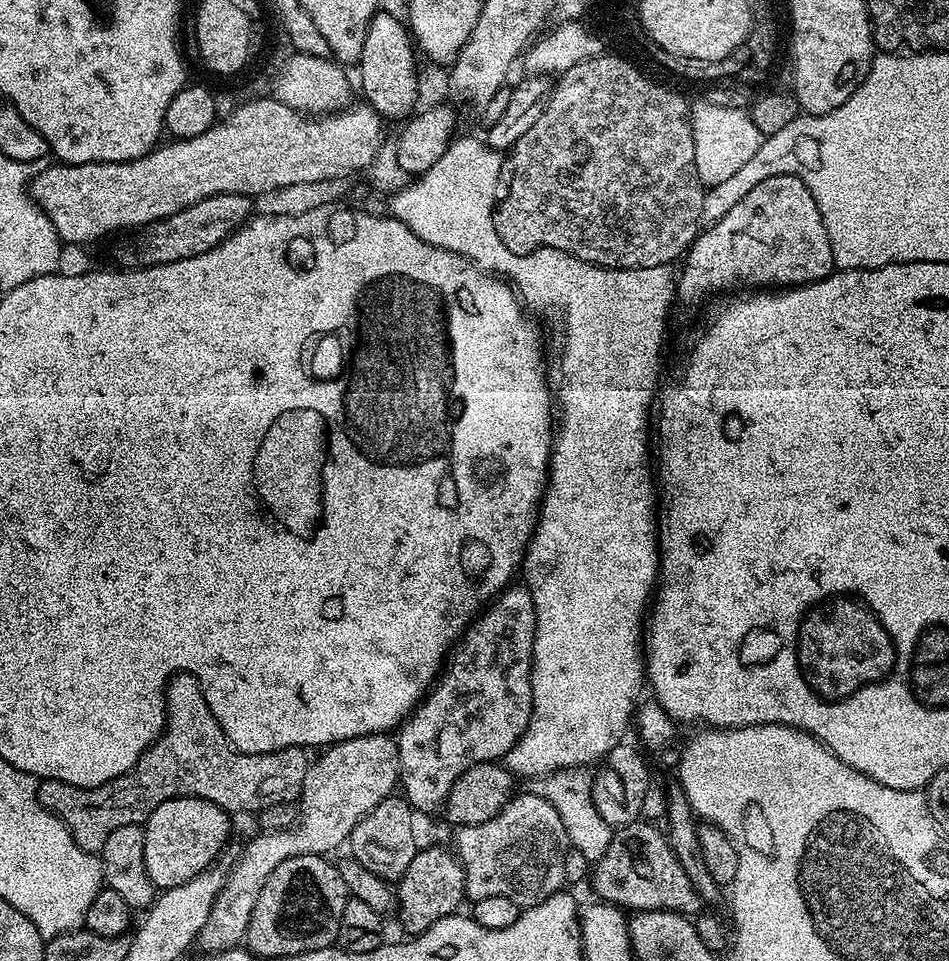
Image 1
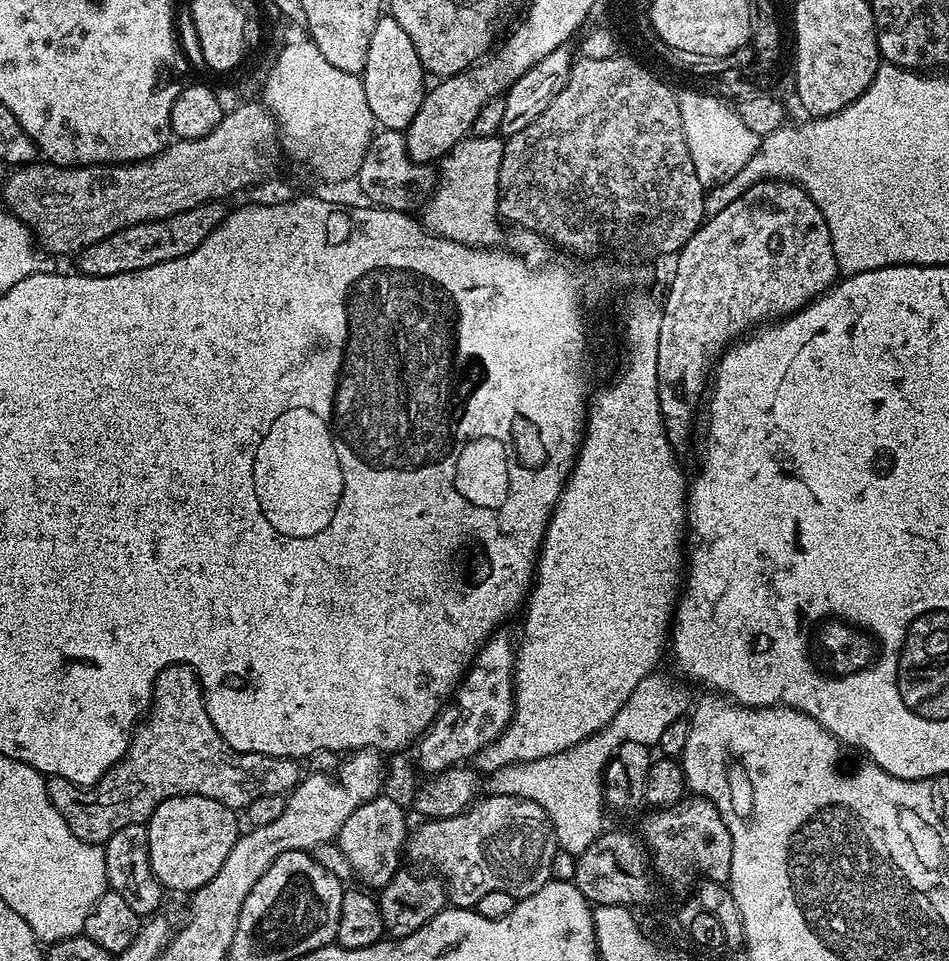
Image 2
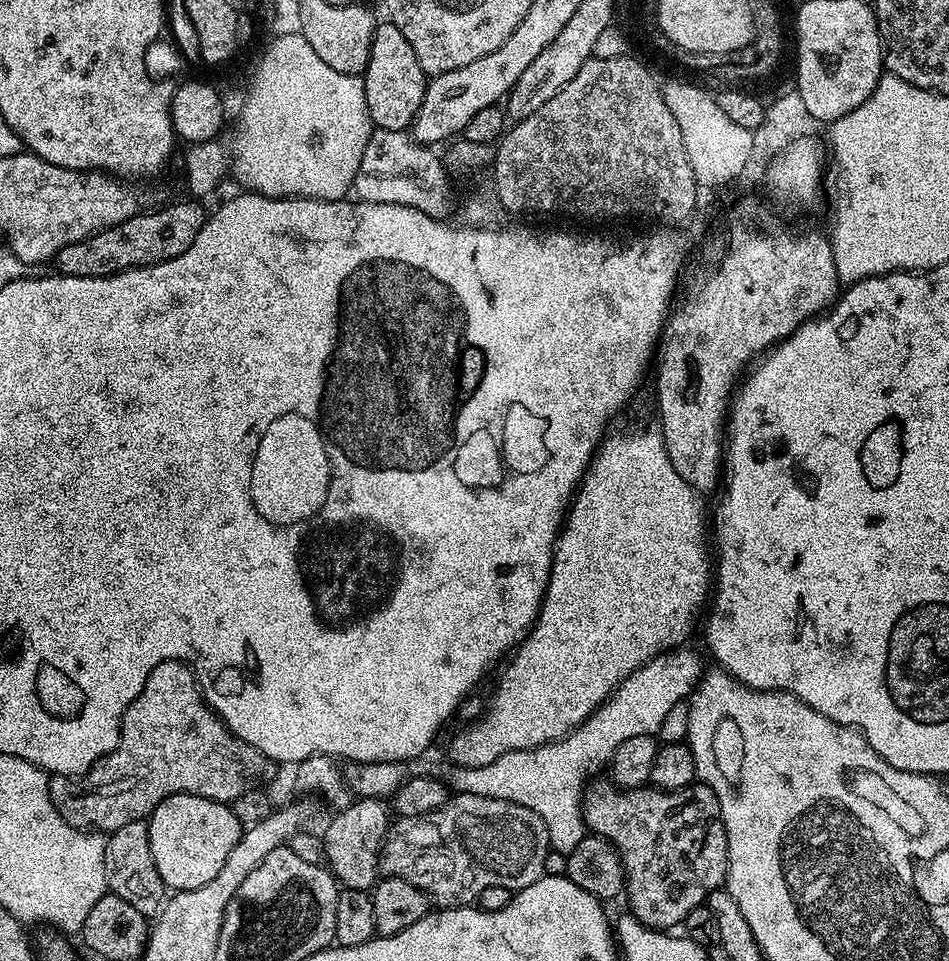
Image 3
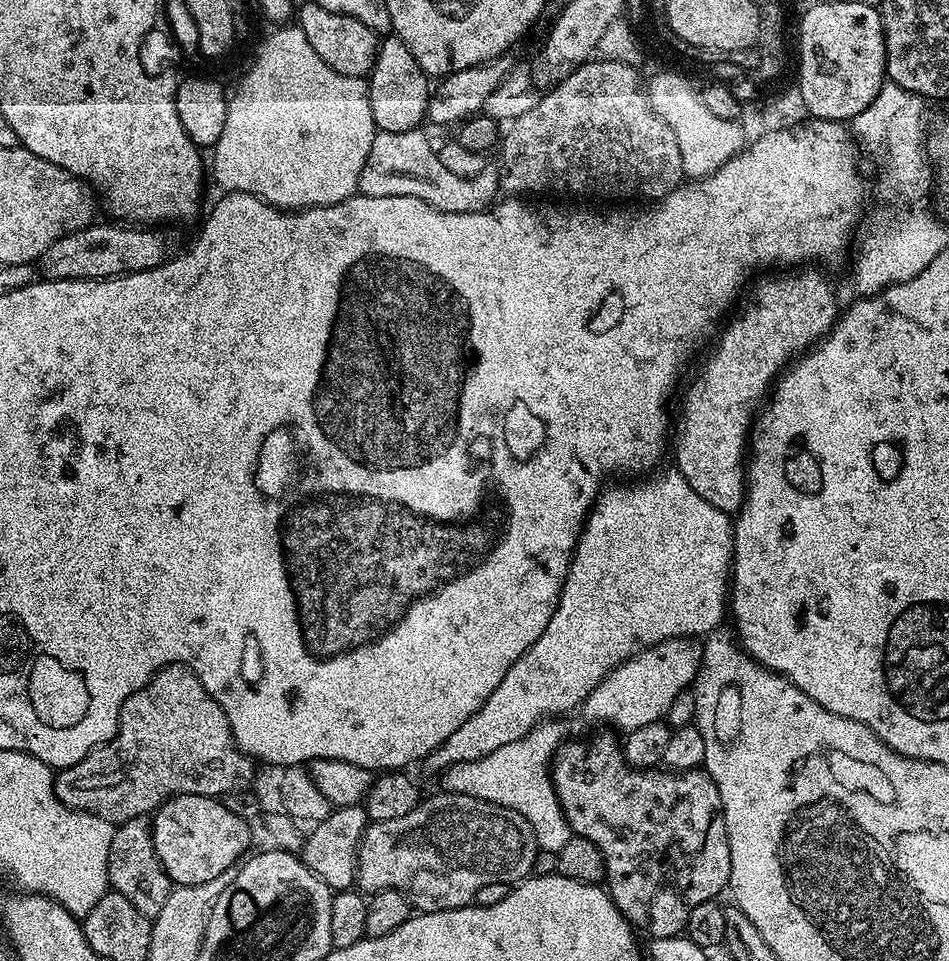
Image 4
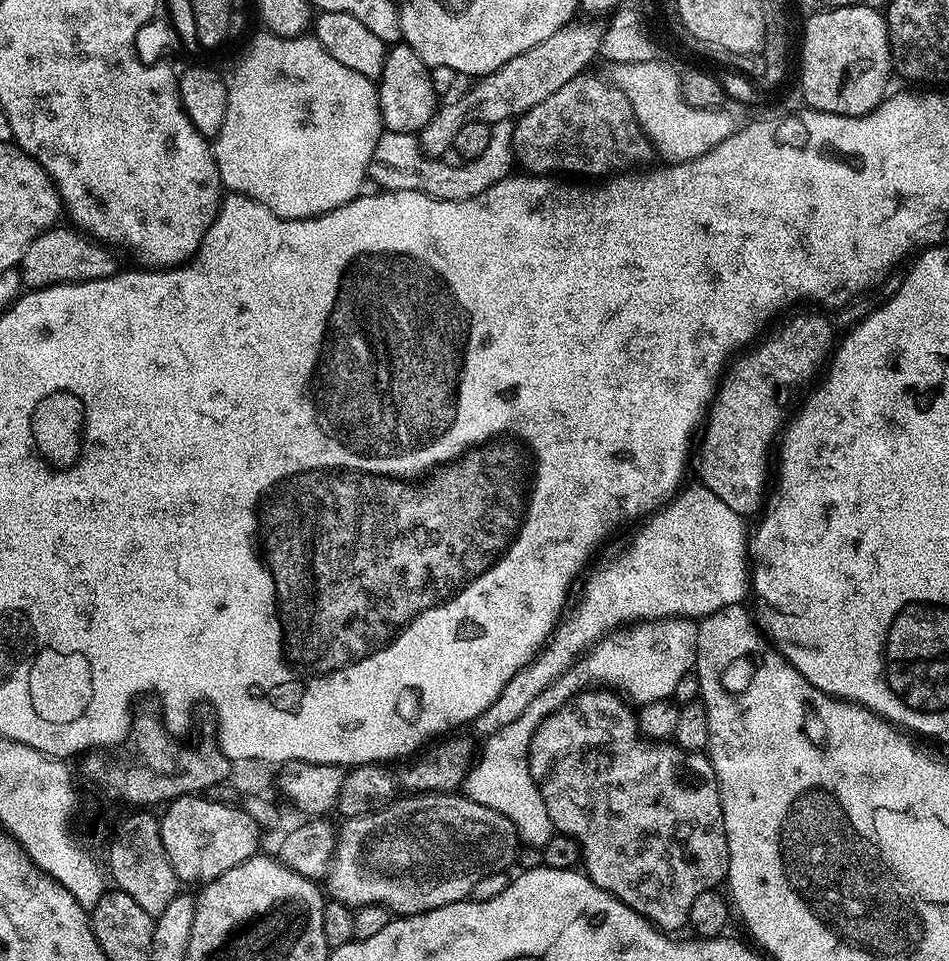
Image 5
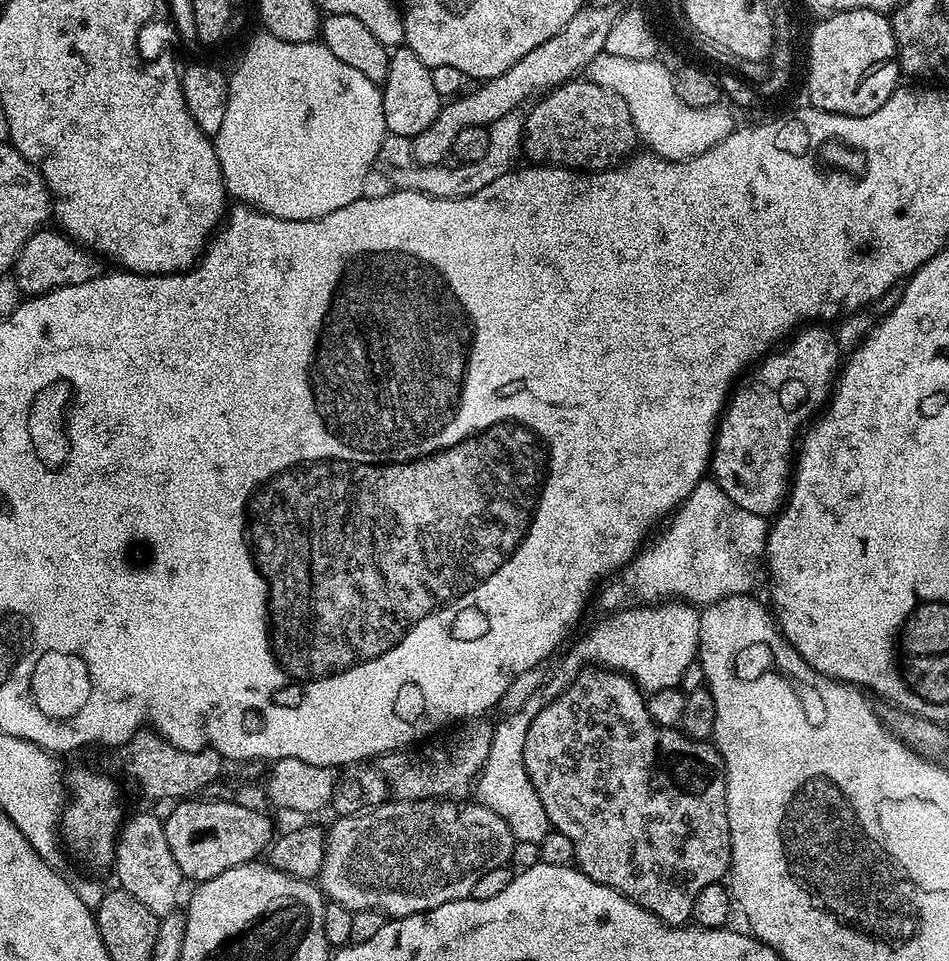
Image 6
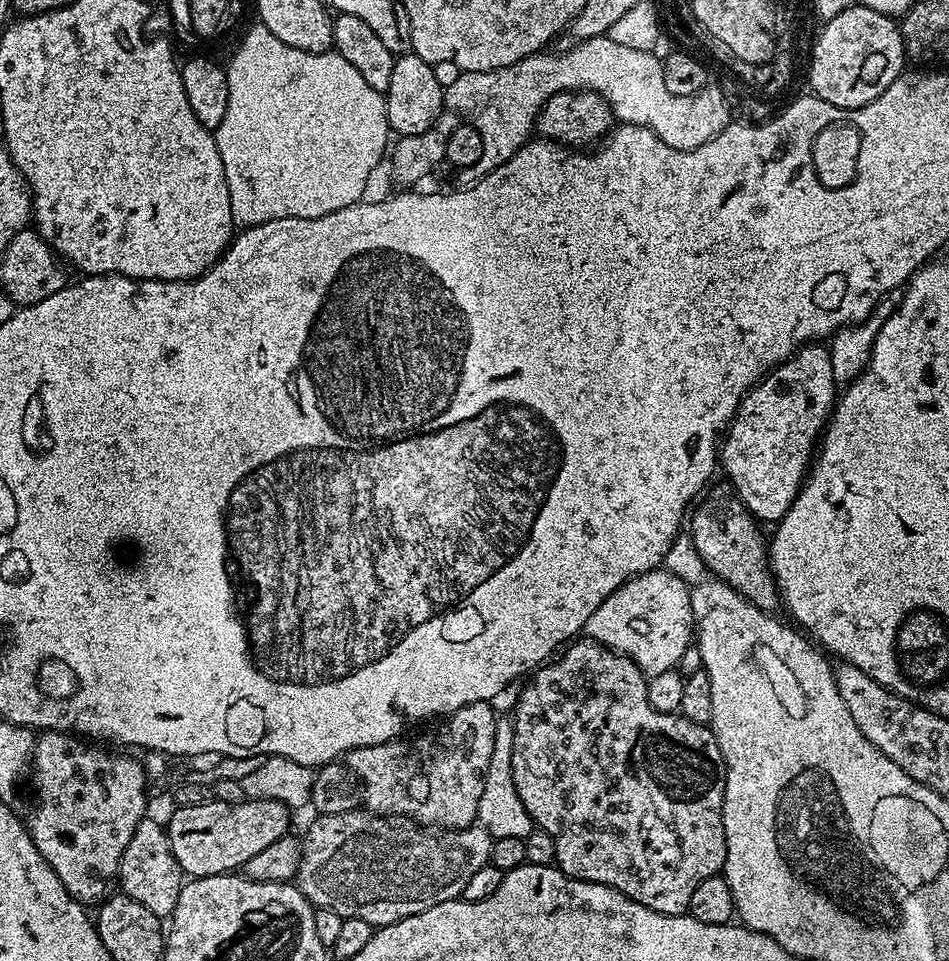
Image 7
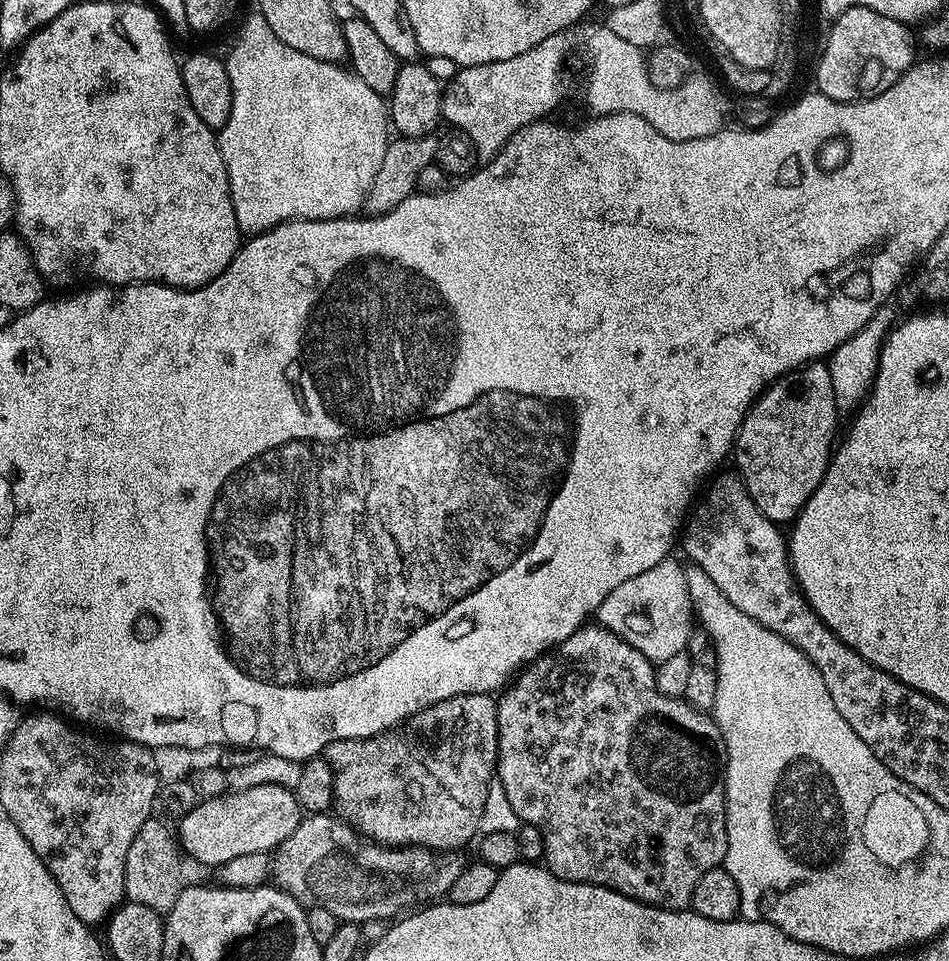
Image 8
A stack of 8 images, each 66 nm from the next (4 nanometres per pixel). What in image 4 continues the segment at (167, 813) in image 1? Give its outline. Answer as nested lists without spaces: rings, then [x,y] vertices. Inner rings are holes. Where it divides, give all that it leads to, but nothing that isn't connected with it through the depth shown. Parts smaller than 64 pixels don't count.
[[[173,796],[172,799],[165,800],[156,809],[150,823],[154,850],[166,870],[166,874],[176,886],[182,884],[194,886],[202,882],[210,882],[214,878],[218,878],[218,874],[228,872],[231,864],[235,865],[249,851],[249,849],[247,850],[248,843],[252,840],[252,832],[248,829],[250,828],[249,821],[230,813],[224,805],[220,804],[219,799],[210,796]]]

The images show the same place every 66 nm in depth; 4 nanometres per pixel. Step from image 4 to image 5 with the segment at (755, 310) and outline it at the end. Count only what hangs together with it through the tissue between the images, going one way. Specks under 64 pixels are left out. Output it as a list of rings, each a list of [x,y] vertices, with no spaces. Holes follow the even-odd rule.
[[[804,312],[801,316],[786,321],[773,336],[766,337],[757,348],[750,349],[745,356],[737,355],[727,365],[706,412],[706,423],[702,428],[704,437],[700,440],[700,457],[696,460],[696,472],[700,475],[697,476],[699,483],[709,488],[718,498],[722,498],[722,502],[726,502],[726,506],[730,506],[730,510],[734,510],[739,516],[751,518],[761,511],[766,500],[764,483],[768,480],[768,447],[785,423],[783,408],[791,402],[792,391],[819,370],[820,363],[829,359],[833,348],[831,322],[816,312]]]

